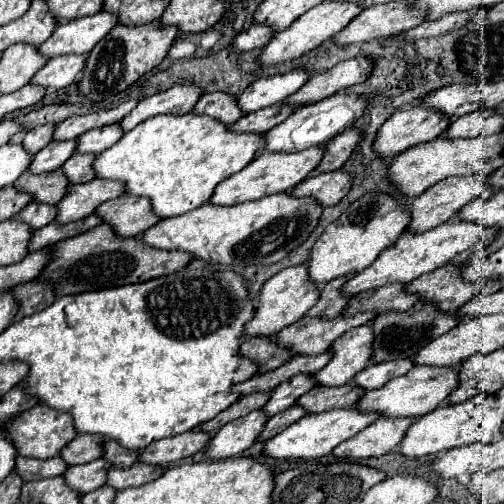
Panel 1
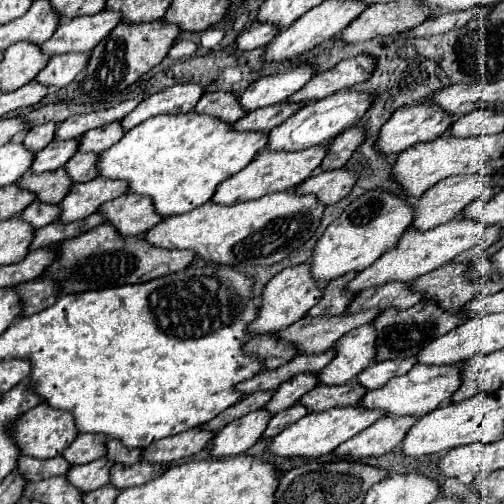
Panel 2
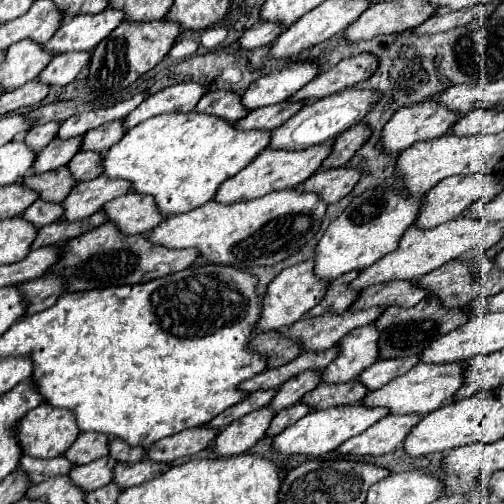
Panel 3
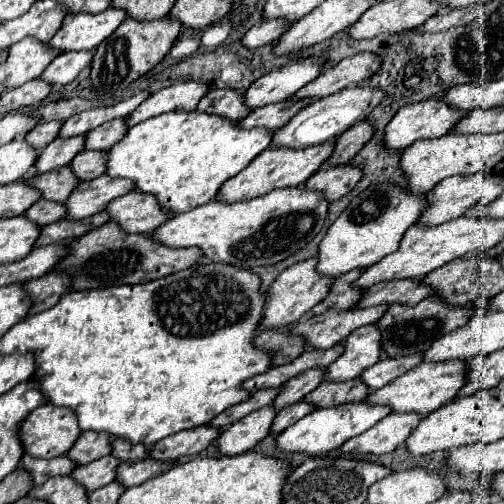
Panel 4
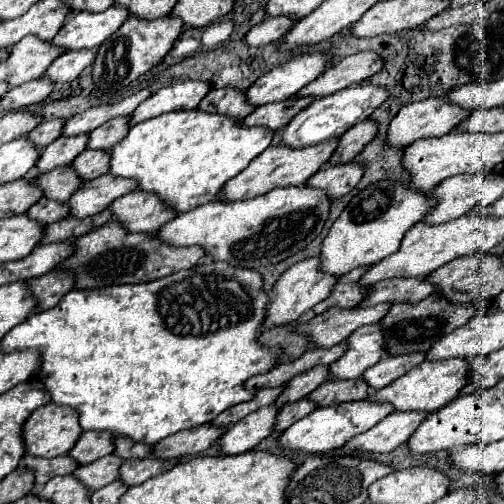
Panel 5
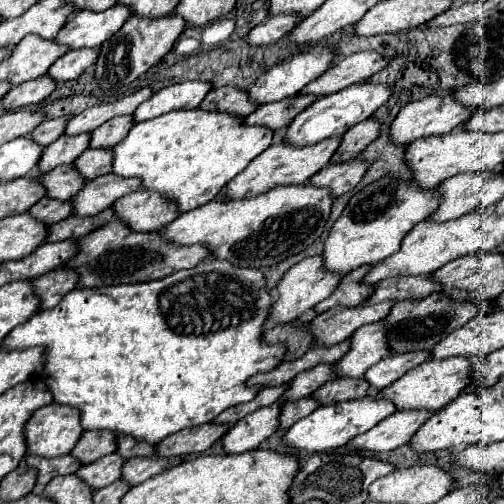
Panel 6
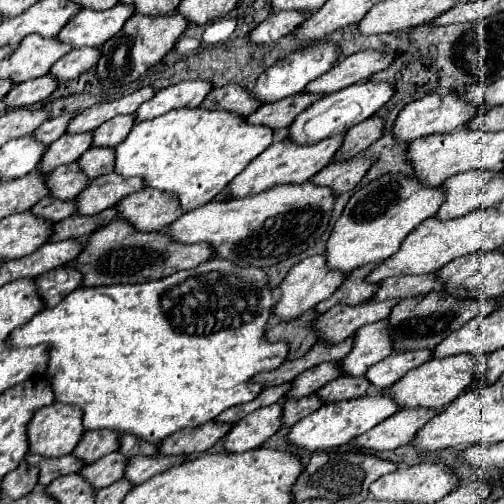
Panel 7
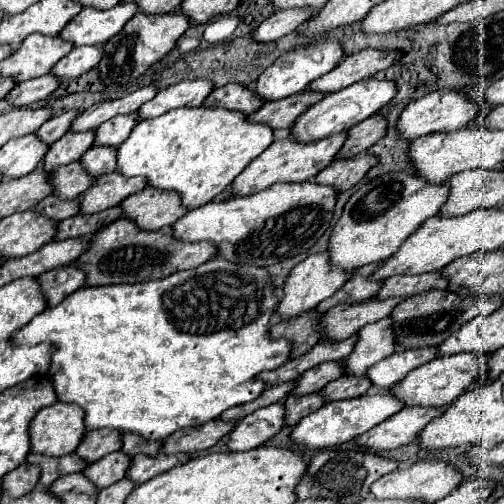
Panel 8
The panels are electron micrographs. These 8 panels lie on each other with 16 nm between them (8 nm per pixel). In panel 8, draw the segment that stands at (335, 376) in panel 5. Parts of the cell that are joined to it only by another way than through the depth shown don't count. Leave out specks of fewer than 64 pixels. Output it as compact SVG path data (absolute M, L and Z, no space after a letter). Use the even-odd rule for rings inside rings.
M382 318L374 324L366 324L356 334L354 350L344 358L344 372L362 376L370 366L384 360L394 352L394 336L390 330L390 318Z

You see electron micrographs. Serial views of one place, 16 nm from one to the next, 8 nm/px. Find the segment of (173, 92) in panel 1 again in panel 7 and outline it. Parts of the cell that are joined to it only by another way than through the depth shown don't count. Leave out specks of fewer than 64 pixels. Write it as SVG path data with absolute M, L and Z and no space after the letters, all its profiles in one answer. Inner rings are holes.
M204 80L180 82L174 86L162 88L156 92L154 98L140 104L140 108L136 110L136 122L150 120L178 108L198 108L210 90L212 90L212 84Z

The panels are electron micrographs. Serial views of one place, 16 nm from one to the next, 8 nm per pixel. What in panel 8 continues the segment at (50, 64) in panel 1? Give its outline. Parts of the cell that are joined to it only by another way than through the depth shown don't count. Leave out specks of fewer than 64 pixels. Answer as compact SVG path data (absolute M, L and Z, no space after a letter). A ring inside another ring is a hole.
M102 44L100 46L82 46L82 48L74 48L72 52L68 52L64 58L60 58L54 68L50 70L56 78L60 80L70 80L70 78L78 78L80 74L88 72L90 68L96 68L100 58L104 54Z

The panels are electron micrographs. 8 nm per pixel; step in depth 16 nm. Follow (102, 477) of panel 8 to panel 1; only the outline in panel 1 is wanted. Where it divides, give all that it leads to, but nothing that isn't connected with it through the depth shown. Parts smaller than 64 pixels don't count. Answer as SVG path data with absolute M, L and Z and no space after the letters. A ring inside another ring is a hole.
M98 458L98 460L88 462L88 464L68 466L66 472L62 474L62 478L78 494L88 494L88 492L104 486L104 482L106 482L106 470L108 468L110 466L104 464L102 458Z

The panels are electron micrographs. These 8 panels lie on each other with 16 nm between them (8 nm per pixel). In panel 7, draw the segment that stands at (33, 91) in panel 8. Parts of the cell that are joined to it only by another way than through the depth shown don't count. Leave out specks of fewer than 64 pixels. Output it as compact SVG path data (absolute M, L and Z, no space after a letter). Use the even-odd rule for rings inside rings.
M42 76L42 78L34 78L28 80L24 84L14 86L6 96L4 96L4 104L8 108L22 108L22 106L30 106L36 102L42 102L44 98L48 98L56 88L56 80L50 76Z

